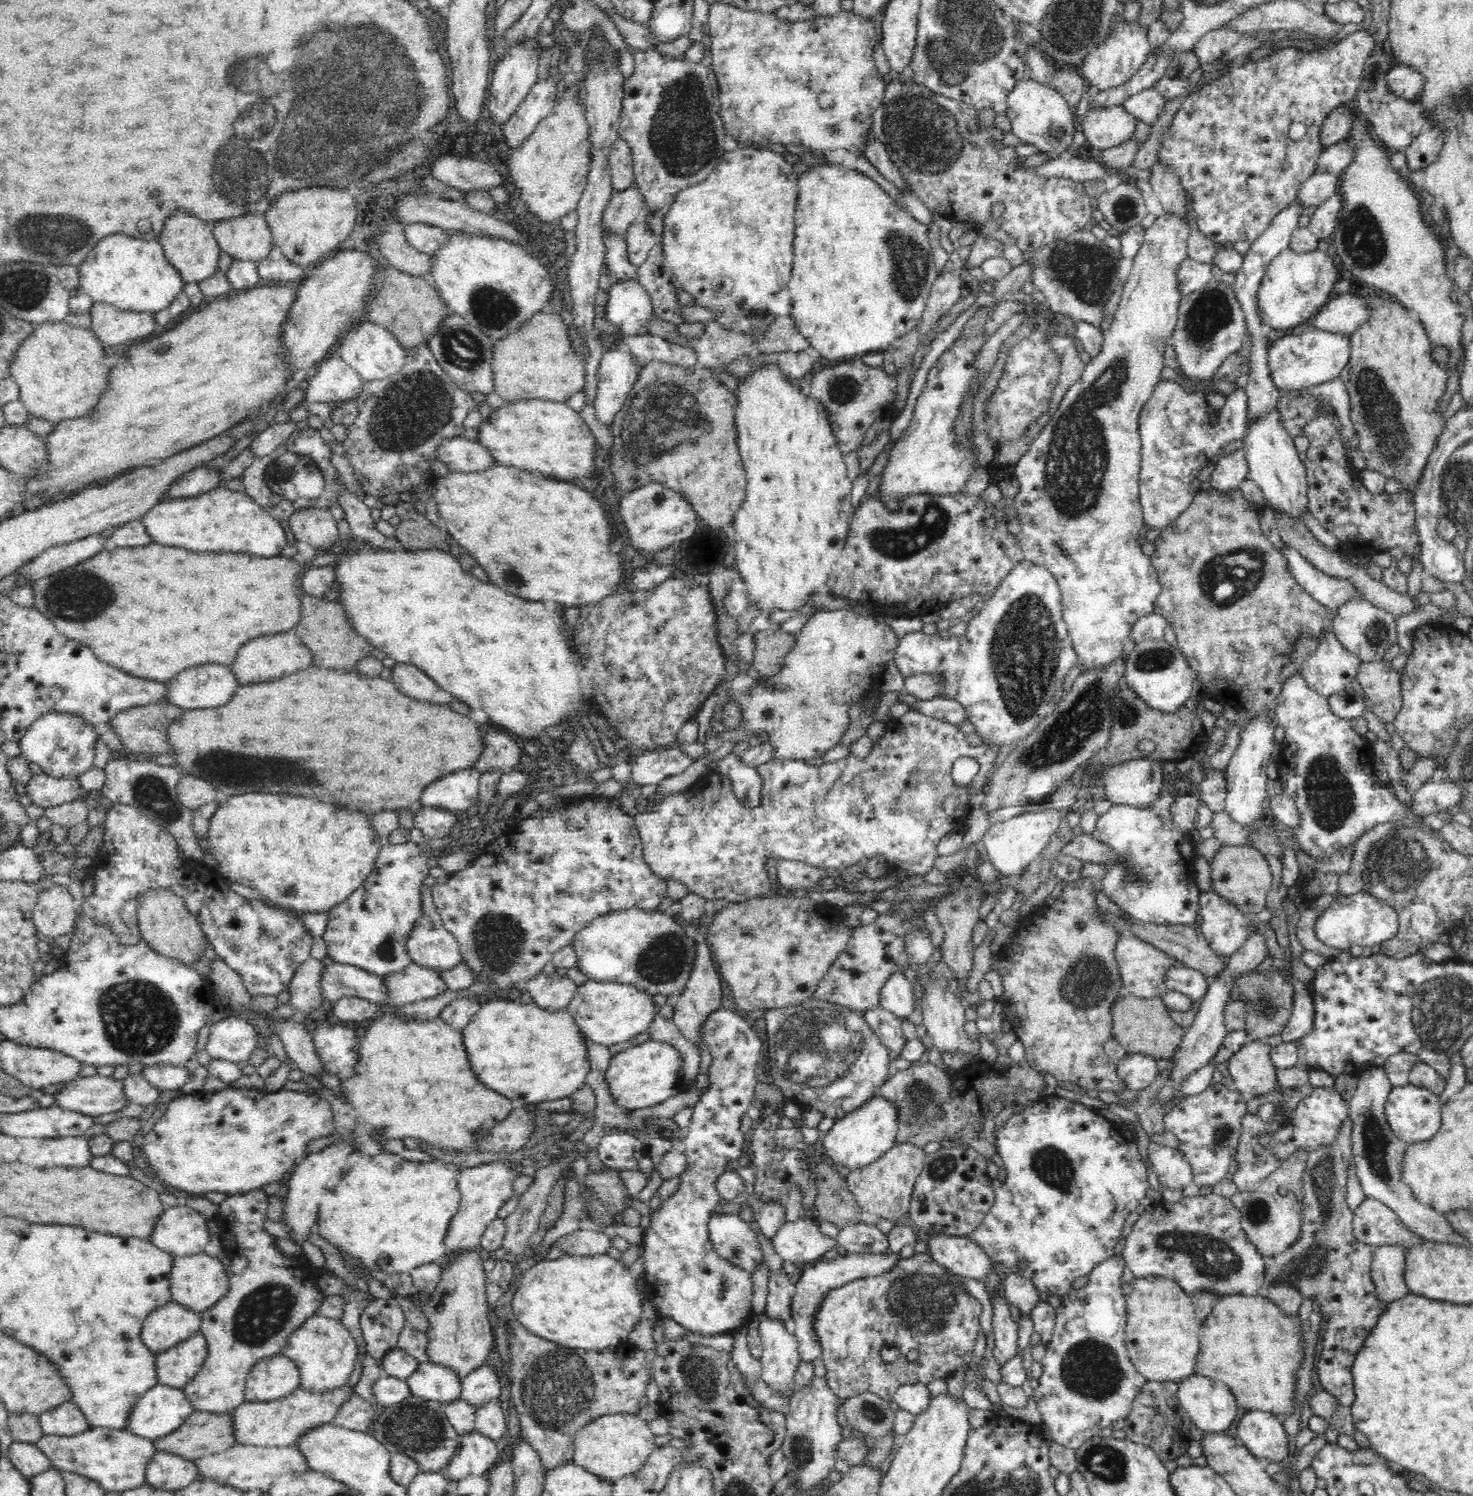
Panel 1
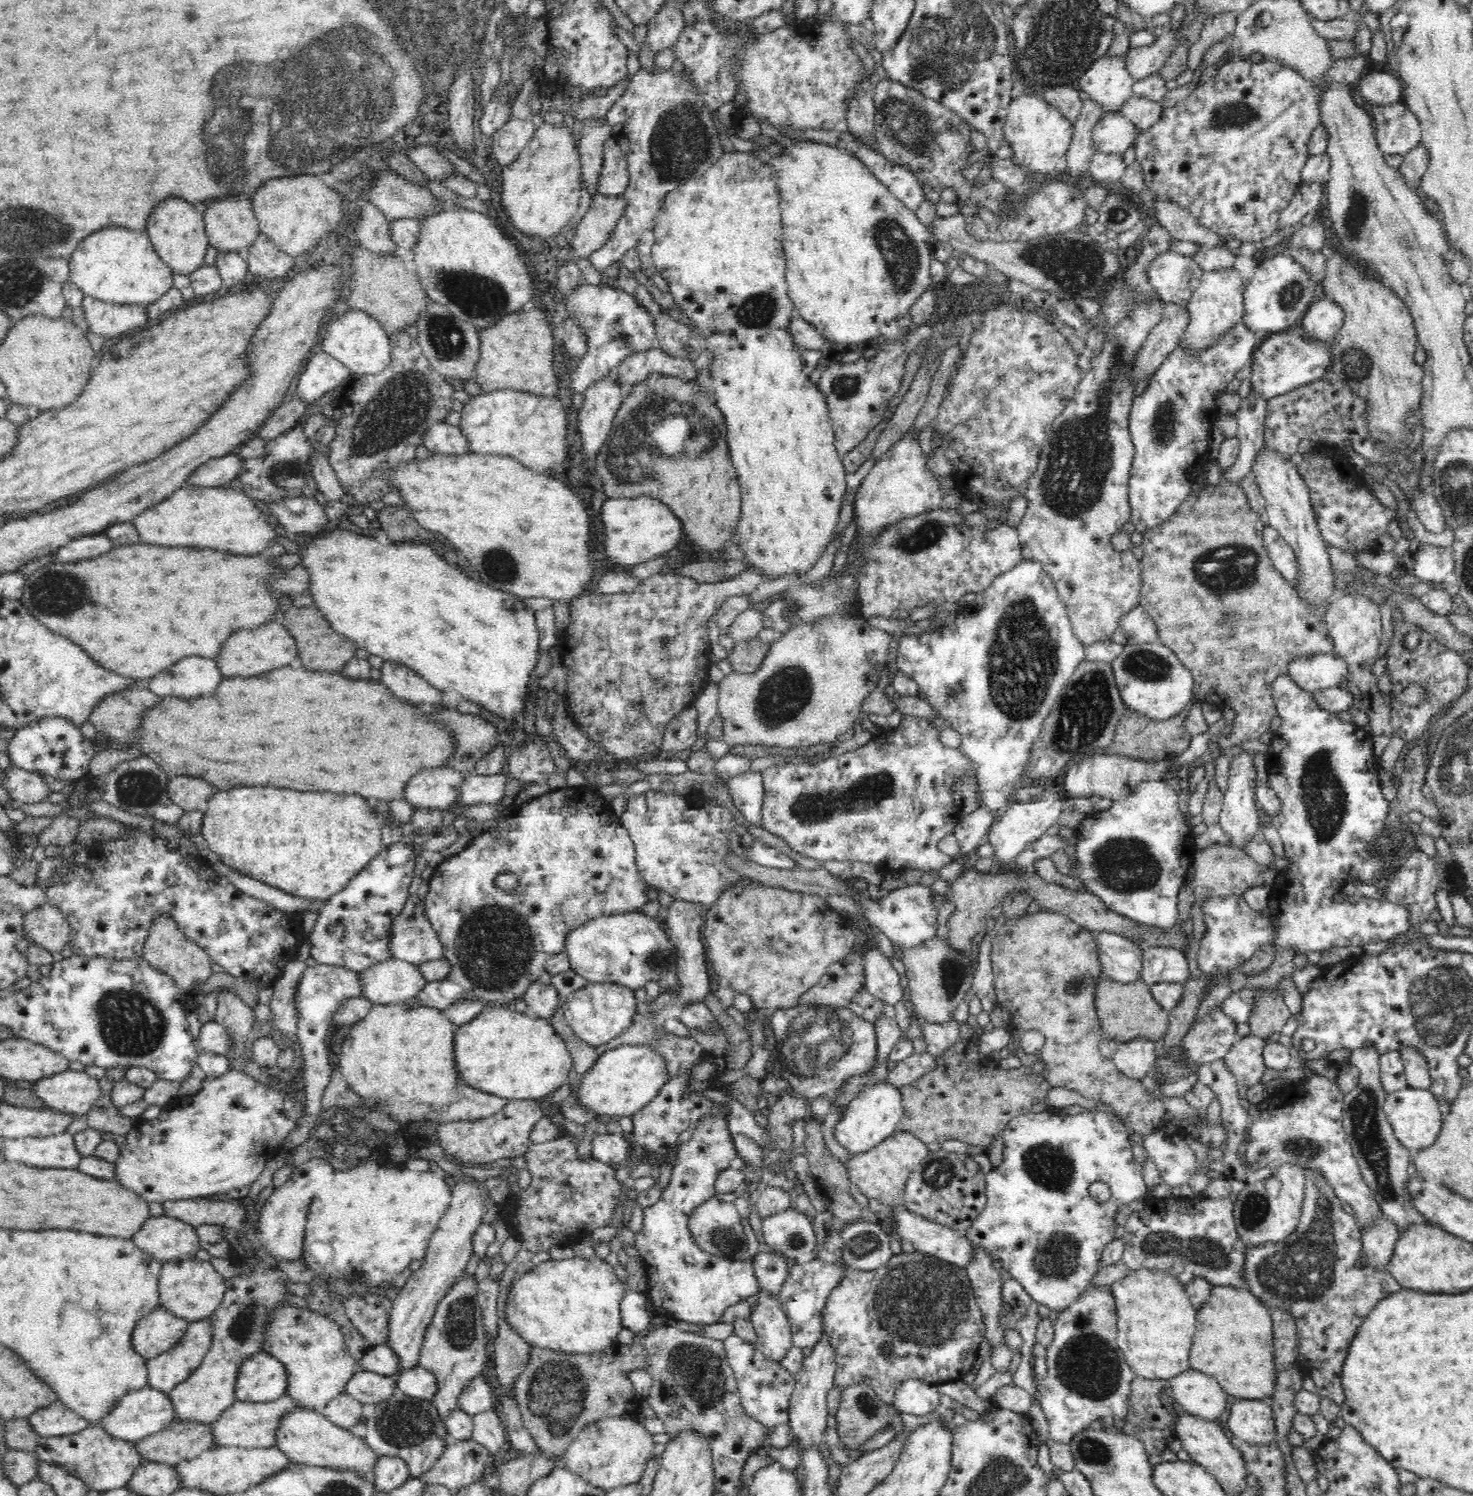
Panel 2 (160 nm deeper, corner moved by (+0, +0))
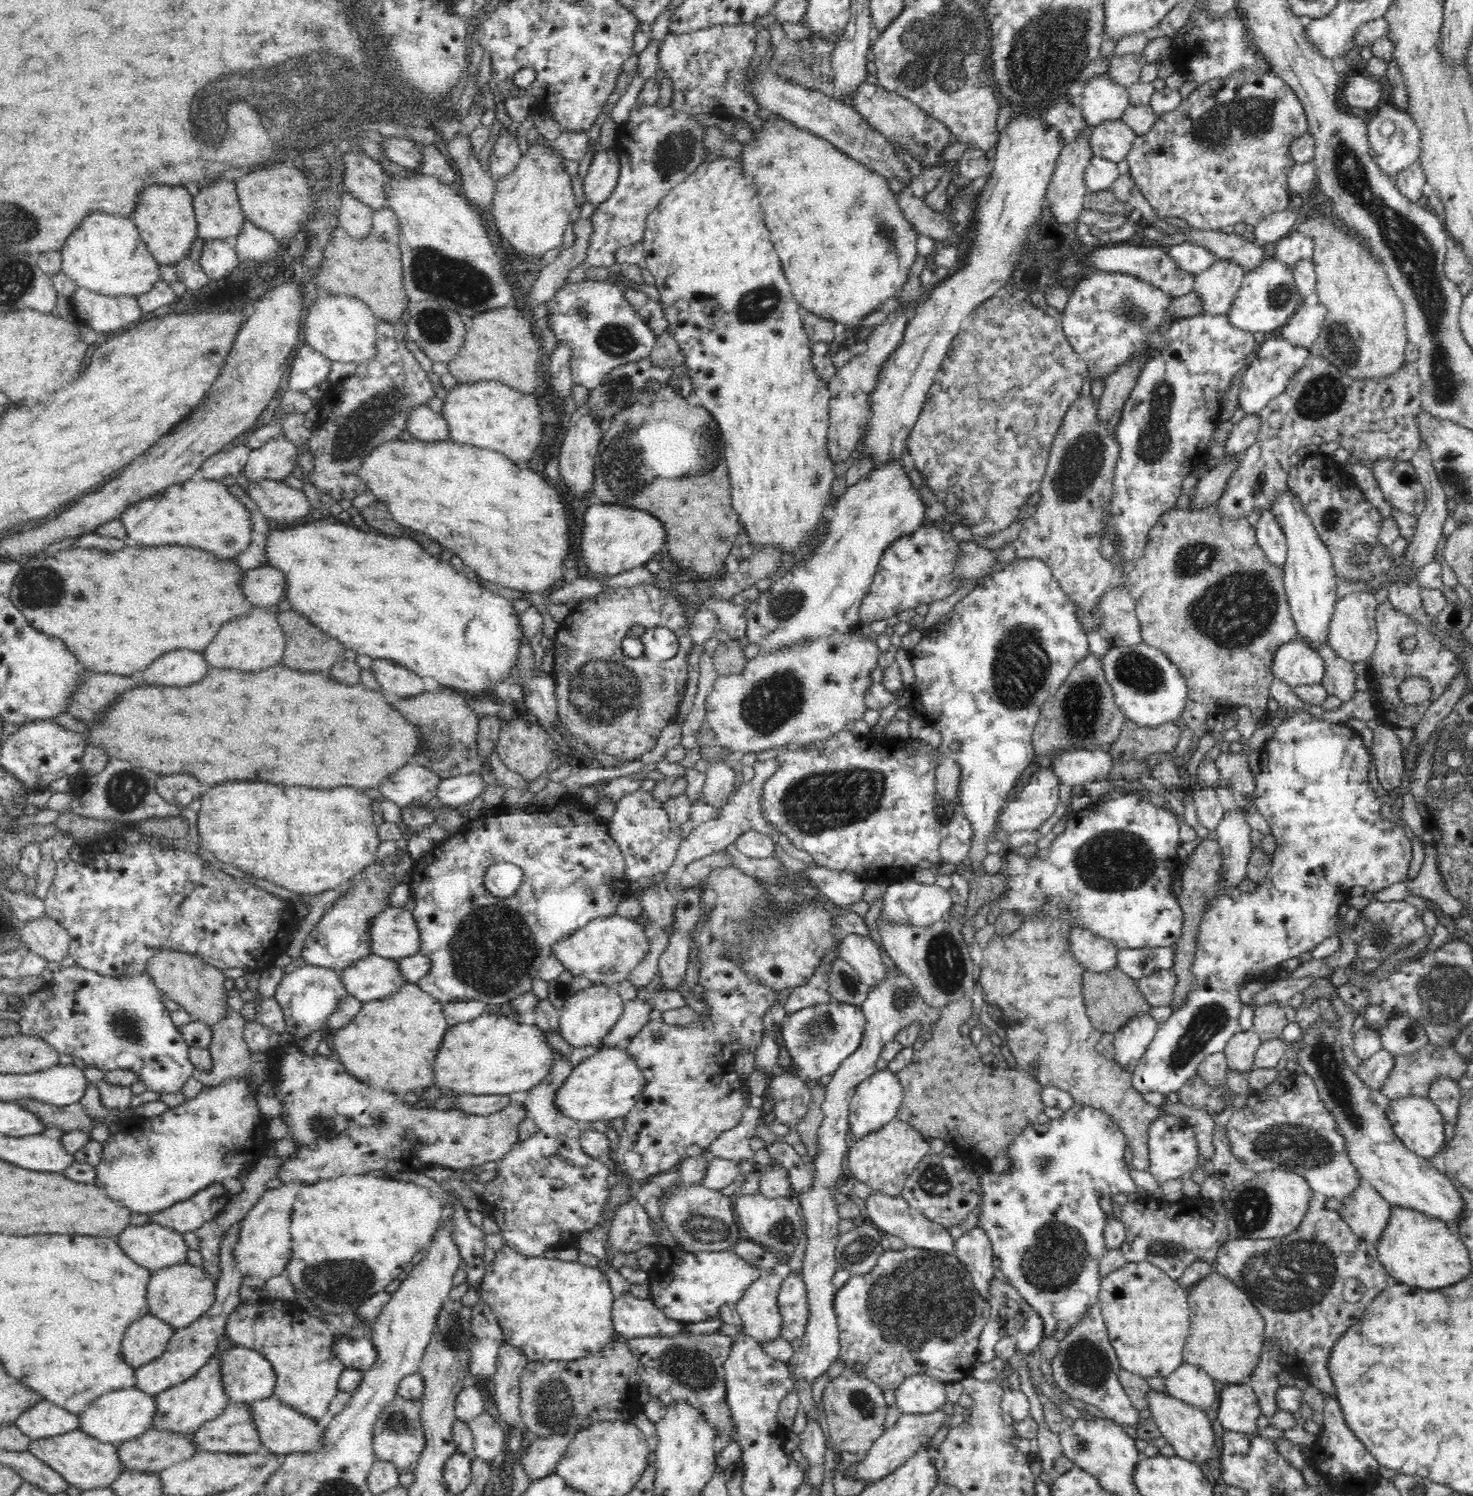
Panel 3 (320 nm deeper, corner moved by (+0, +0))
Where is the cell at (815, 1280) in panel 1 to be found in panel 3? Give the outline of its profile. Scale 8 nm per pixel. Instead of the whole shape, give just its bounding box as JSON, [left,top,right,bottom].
[778,1272,810,1341]

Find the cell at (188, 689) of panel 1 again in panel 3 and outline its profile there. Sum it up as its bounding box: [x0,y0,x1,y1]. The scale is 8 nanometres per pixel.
[138,650,209,688]

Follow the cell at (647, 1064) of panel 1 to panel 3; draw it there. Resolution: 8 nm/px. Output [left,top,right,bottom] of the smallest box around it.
[556,1046,648,1125]

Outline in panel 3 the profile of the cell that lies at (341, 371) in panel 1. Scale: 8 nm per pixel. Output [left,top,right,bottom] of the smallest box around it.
[288,344,330,392]

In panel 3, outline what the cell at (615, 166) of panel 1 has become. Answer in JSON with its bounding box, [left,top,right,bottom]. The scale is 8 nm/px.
[584,147,620,204]

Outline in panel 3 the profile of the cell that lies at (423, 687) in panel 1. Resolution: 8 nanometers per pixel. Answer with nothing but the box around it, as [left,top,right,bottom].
[371,659,424,698]

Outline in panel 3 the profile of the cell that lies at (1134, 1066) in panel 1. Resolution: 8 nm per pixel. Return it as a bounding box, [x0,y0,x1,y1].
[1113,1016,1159,1066]

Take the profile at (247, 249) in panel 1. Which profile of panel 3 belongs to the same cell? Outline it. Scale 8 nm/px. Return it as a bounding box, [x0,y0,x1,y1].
[193,176,247,241]

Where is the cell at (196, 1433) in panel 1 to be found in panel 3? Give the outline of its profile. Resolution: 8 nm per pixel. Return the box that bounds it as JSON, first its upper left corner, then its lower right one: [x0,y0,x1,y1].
[118,1429,199,1471]

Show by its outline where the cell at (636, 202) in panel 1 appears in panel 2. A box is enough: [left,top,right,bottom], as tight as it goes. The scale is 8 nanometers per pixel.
[560,195,628,263]

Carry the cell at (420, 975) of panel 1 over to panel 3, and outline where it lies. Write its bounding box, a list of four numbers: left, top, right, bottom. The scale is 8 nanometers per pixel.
[340,954,408,1002]

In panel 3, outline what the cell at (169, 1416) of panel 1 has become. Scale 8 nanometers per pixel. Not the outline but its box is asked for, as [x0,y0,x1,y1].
[80,1387,158,1444]

